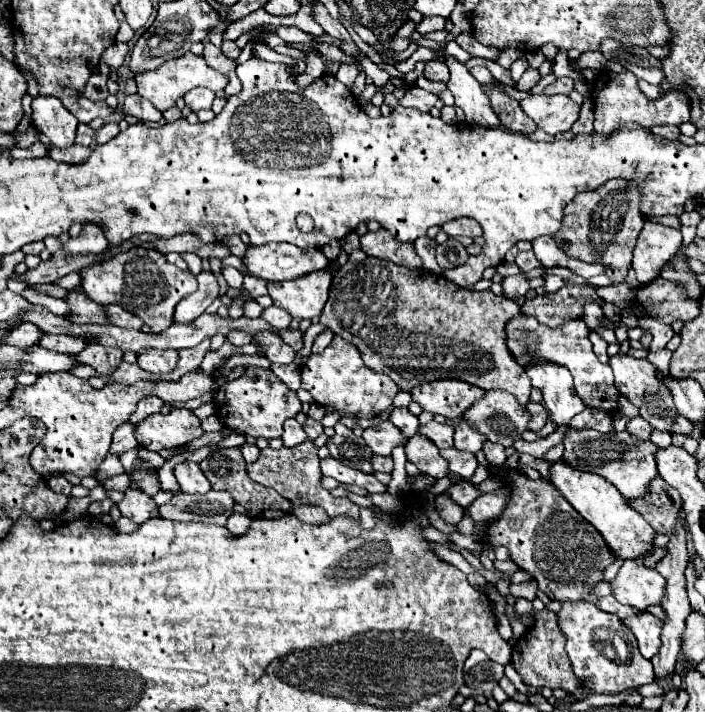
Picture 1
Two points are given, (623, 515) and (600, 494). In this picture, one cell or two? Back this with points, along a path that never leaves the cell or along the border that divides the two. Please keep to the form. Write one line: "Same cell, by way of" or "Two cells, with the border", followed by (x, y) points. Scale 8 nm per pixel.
Same cell, by way of (609, 508)

